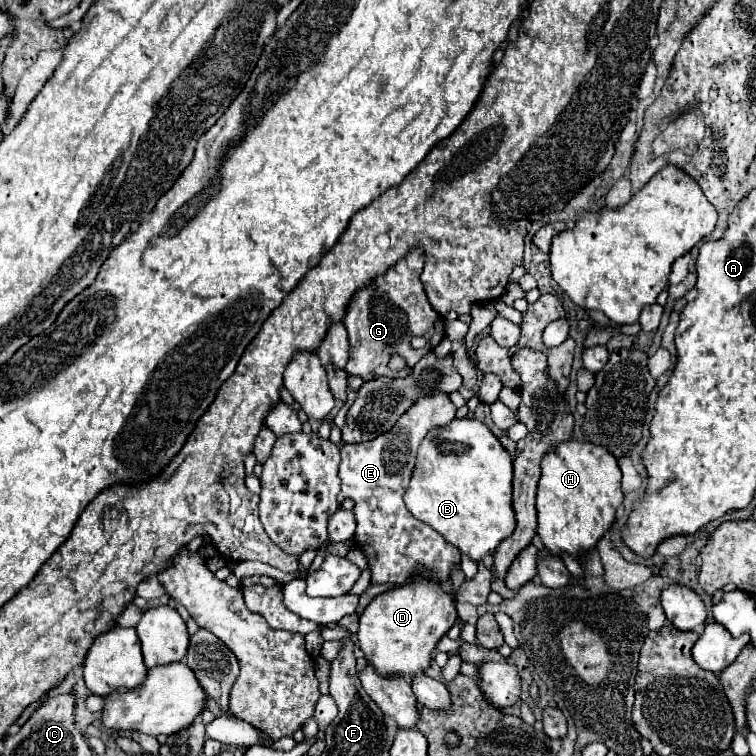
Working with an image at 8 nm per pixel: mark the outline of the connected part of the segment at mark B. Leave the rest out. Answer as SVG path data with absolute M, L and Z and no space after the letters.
M454 418L442 428L432 428L420 442L414 472L404 492L404 504L412 512L412 516L432 526L462 554L478 562L486 554L492 554L496 546L506 536L510 536L510 532L514 532L512 458L486 424L476 418Z

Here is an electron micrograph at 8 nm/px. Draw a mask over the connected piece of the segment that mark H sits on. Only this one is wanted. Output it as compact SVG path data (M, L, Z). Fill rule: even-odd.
M566 440L558 446L550 448L546 456L542 458L542 476L538 482L538 496L536 496L536 510L538 510L538 536L544 542L544 548L548 552L554 552L556 556L560 552L568 552L572 556L580 556L580 552L588 552L596 546L596 542L608 532L608 528L614 522L616 510L622 504L622 490L620 480L622 472L618 468L618 462L614 456L592 442L580 442L580 440Z

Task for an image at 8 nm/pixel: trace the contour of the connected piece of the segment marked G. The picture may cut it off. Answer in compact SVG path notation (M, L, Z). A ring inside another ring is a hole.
M414 246L402 260L398 260L398 264L388 268L388 272L376 276L370 286L364 286L354 292L344 316L344 326L350 338L350 360L344 368L348 374L360 376L364 382L380 376L406 376L408 368L412 368L424 354L432 352L434 346L444 338L444 320L430 306L424 286L420 282L422 270L424 250L420 246ZM412 336L426 338L426 346L422 350L414 350L410 346ZM392 354L400 354L406 360L406 370L392 372L388 368L388 360Z

